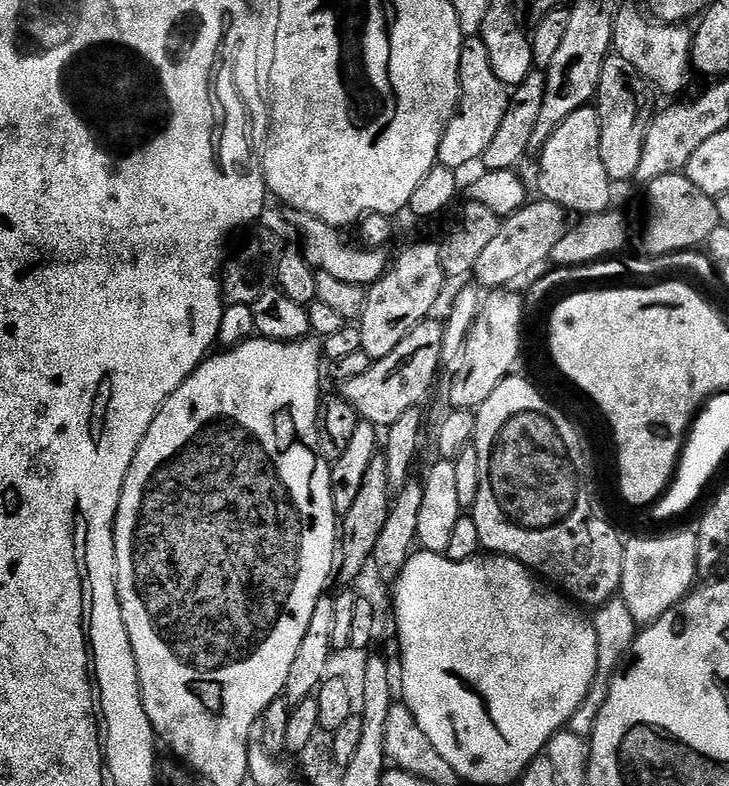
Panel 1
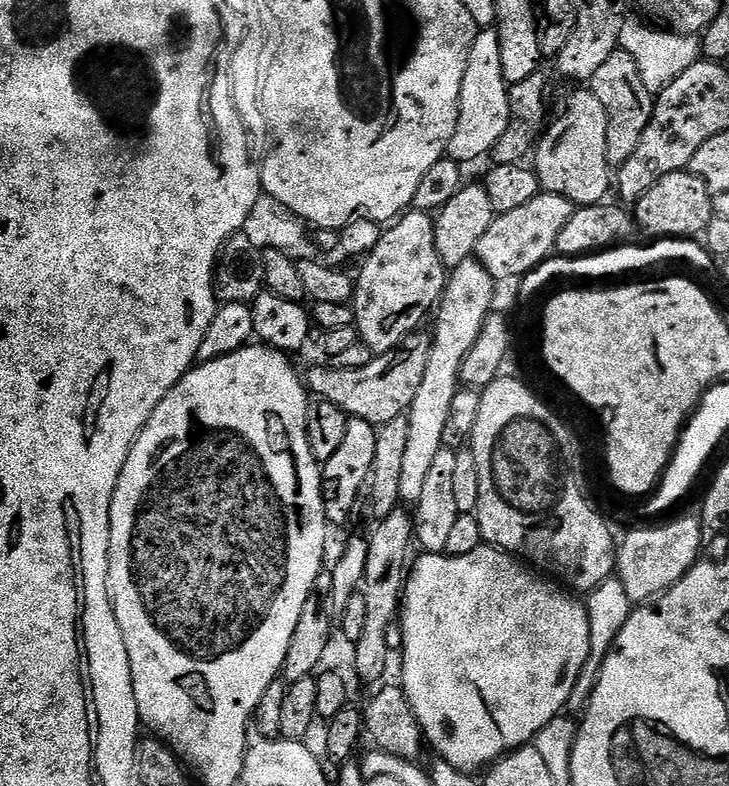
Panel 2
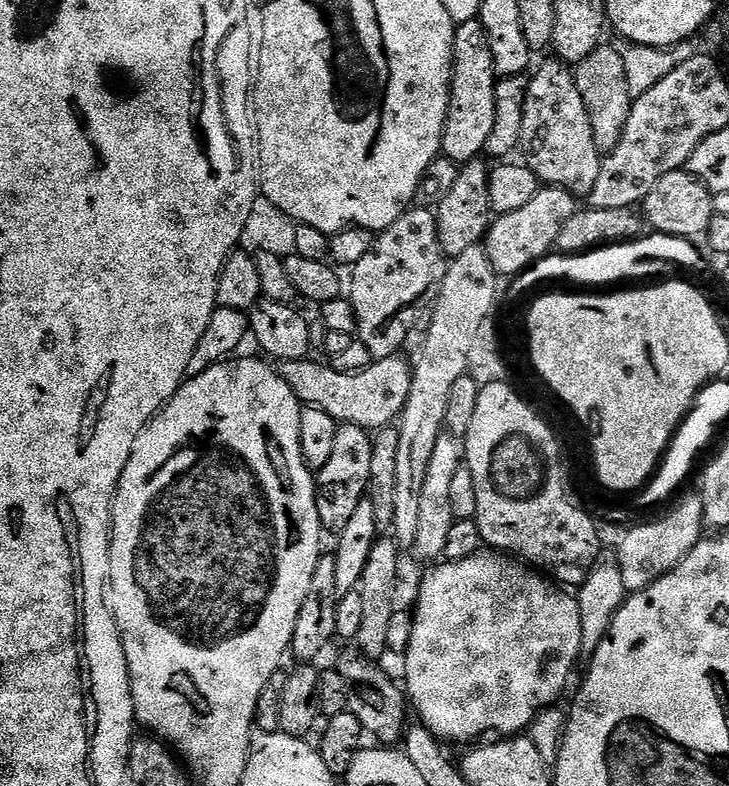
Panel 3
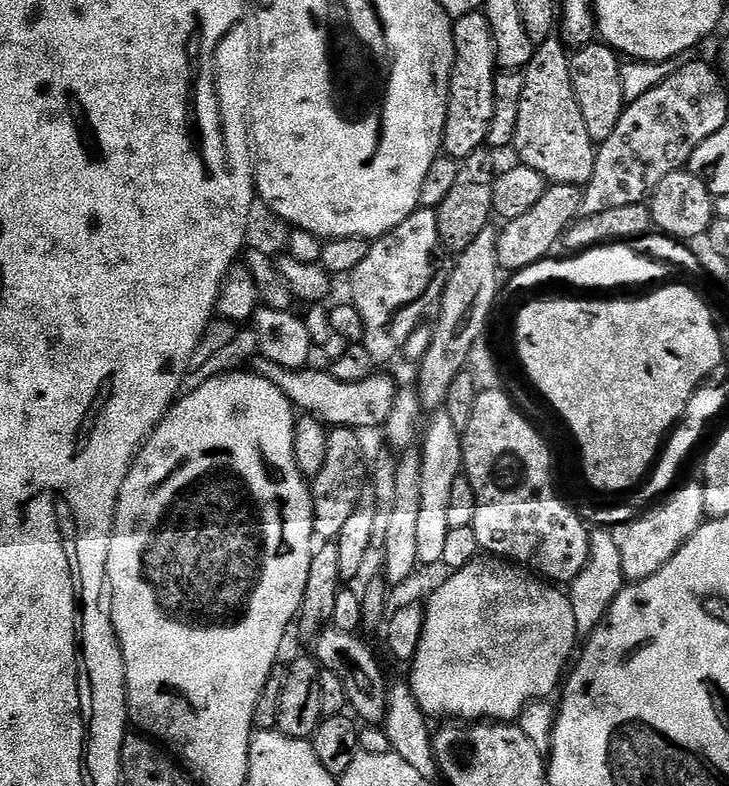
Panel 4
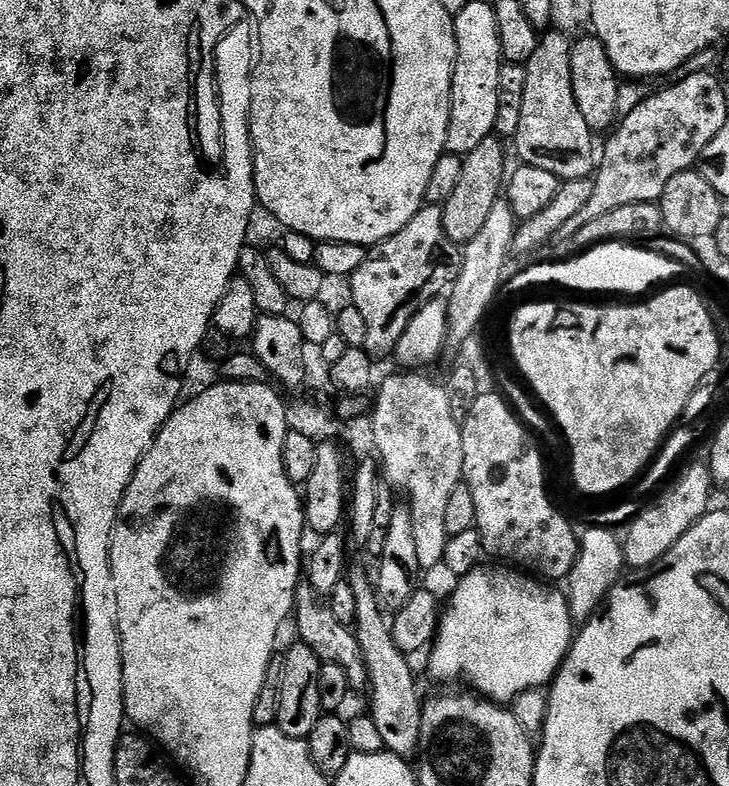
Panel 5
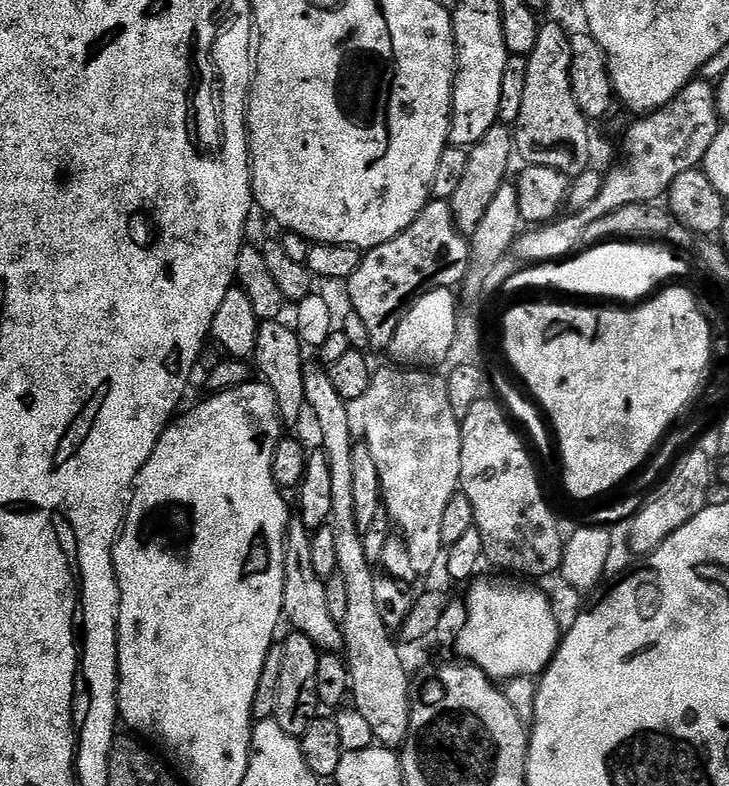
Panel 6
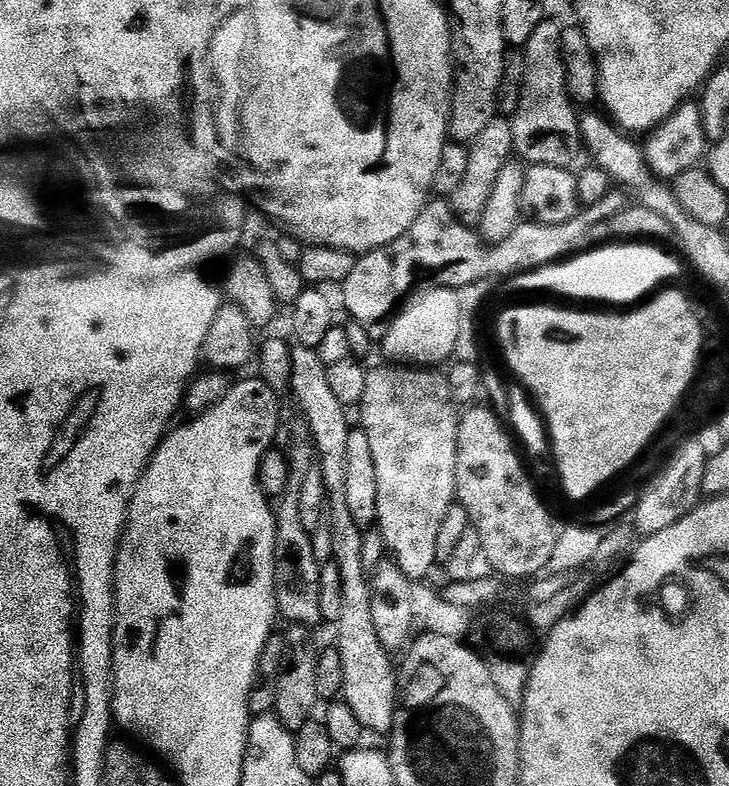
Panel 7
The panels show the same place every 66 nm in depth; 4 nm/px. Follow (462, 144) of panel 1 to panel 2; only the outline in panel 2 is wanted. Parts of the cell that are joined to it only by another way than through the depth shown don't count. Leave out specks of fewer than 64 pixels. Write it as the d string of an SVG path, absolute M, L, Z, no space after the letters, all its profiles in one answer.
M484 26L476 37L471 37L467 45L468 57L466 70L462 74L462 90L460 91L460 113L458 126L448 143L447 155L453 160L467 162L480 160L491 153L492 147L506 134L506 126L510 122L510 85L502 74L502 58L498 54L498 34L495 27Z

